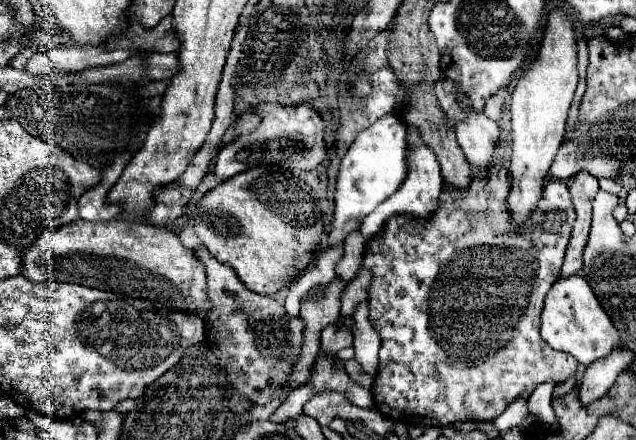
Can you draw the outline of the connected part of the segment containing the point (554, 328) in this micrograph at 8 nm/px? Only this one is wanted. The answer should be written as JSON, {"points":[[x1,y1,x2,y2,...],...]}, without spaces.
{"points":[[579,274,569,276,569,280,559,278,547,292,545,306,541,312,541,336,551,348,575,356,575,360,585,366,609,356,611,350,619,344,619,334,611,318,605,316,605,310,601,308,593,290]]}

